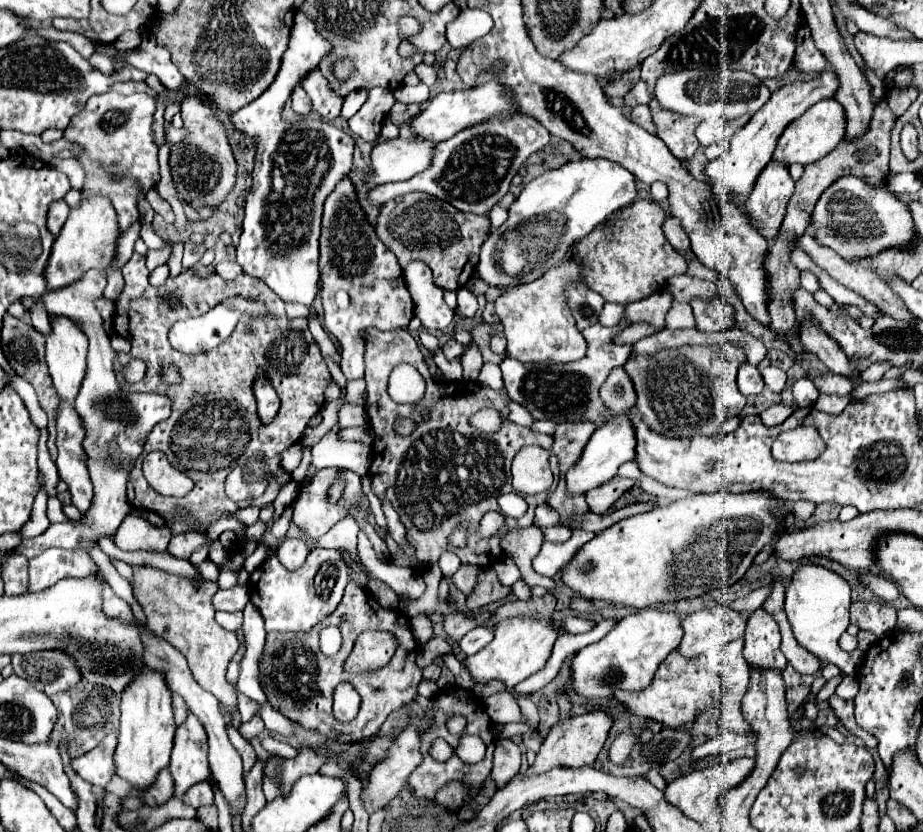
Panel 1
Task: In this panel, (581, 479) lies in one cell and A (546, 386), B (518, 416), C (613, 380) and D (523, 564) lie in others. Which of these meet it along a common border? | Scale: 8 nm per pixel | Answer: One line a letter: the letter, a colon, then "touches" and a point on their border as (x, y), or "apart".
A: touches (606, 422)
B: apart
C: touches (624, 410)
D: apart

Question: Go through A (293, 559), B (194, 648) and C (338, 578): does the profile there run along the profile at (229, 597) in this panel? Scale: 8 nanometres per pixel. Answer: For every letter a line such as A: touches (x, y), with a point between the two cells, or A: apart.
A: apart
B: touches (212, 600)
C: touches (248, 592)

